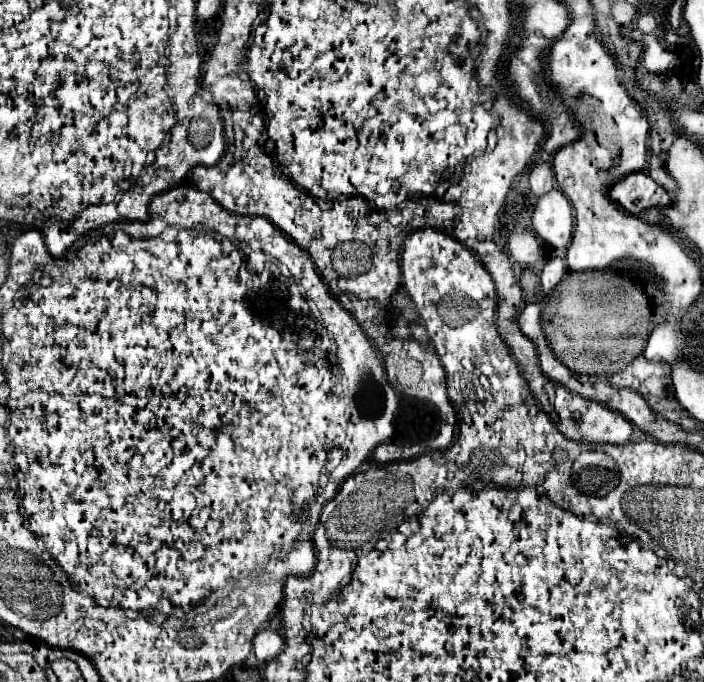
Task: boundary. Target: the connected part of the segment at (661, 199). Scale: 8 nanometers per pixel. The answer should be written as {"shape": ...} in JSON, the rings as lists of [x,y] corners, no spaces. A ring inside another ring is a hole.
{"shape":[[[635,172],[623,178],[609,190],[609,194],[611,200],[619,202],[631,214],[641,214],[647,208],[671,204],[667,190],[645,172]]]}

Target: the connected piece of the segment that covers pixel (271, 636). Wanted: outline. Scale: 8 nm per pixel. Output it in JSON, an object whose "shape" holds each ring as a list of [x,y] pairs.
{"shape":[[[261,630],[253,638],[253,648],[259,664],[267,664],[271,658],[275,658],[283,650],[283,638],[273,630]]]}

